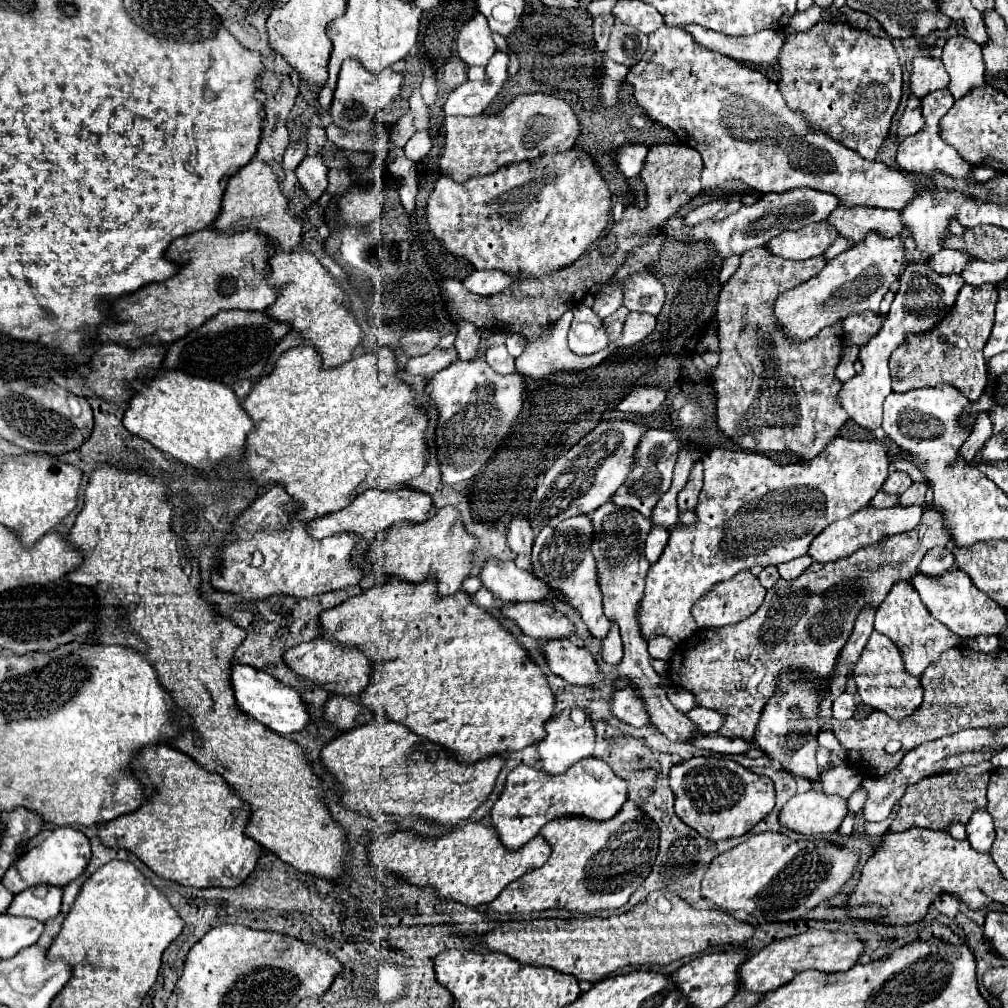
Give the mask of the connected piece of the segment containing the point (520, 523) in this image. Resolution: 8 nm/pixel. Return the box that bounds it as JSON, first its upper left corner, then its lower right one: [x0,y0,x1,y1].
[508,515,534,557]

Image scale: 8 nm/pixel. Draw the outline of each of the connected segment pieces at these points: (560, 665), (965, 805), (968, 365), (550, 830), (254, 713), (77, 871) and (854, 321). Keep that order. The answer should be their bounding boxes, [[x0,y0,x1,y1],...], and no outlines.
[[540,639,602,685],[890,763,994,833],[888,285,996,401],[488,801,658,919],[230,663,308,735],[2,827,90,893],[842,311,882,347]]

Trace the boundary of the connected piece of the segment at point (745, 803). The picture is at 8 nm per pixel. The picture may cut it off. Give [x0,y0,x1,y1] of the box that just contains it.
[670,757,774,841]

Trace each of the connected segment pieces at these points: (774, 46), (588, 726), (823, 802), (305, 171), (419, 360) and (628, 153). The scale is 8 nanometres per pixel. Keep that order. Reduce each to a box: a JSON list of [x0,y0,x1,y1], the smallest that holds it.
[[684,27,784,67],[538,709,596,775],[780,791,848,839],[296,155,328,201],[406,349,458,379],[616,143,648,179]]

